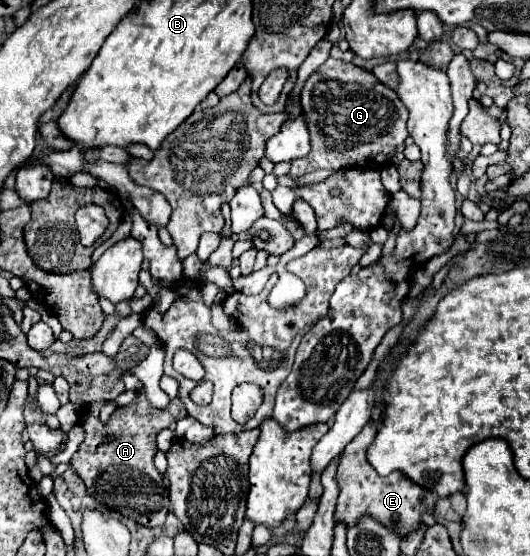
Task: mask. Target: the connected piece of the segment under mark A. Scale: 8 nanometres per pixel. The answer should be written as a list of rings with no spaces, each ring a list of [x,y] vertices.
[[[143,391],[139,393],[137,403],[119,407],[109,423],[103,423],[89,407],[83,407],[81,425],[85,439],[79,445],[77,453],[71,459],[75,473],[83,479],[87,493],[95,497],[109,511],[117,511],[123,517],[129,517],[145,527],[161,527],[169,513],[169,495],[165,489],[165,479],[153,465],[155,435],[179,419],[187,417],[187,409],[179,397],[171,399],[169,407],[159,411],[149,405]]]

